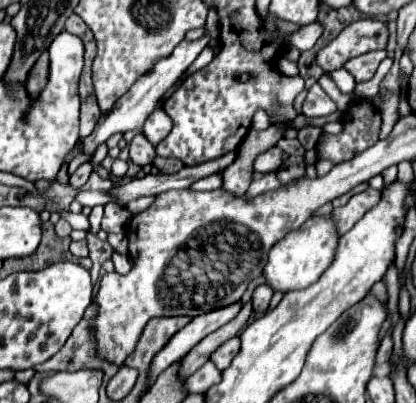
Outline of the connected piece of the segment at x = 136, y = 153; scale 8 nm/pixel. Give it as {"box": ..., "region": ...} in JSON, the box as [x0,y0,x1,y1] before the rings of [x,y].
{"box":[130,134,156,166],"region":[[[144,134],[134,136],[134,140],[130,142],[130,160],[138,166],[148,166],[152,164],[156,158],[156,148],[146,140]]]}

